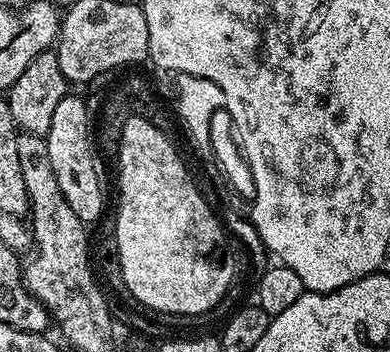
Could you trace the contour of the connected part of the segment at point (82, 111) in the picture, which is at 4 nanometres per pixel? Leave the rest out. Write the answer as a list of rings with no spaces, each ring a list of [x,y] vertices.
[[[66,95],[59,99],[59,107],[55,107],[55,115],[51,115],[51,127],[45,134],[47,155],[51,157],[51,171],[59,181],[59,191],[67,201],[67,207],[75,211],[75,215],[83,223],[97,221],[105,209],[105,201],[101,198],[101,181],[97,178],[97,165],[93,162],[93,129],[89,126],[89,109],[81,97]]]

